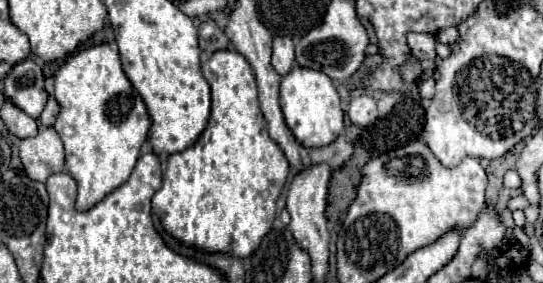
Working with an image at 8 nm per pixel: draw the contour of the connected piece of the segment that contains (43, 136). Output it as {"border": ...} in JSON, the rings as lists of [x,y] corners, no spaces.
{"border":[[[39,128],[37,136],[23,138],[19,156],[31,180],[45,182],[53,172],[61,172],[65,164],[65,150],[55,128]]]}

